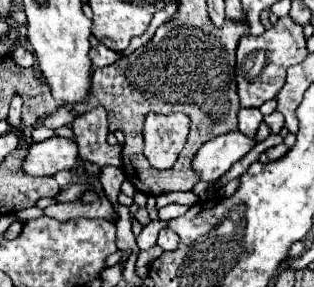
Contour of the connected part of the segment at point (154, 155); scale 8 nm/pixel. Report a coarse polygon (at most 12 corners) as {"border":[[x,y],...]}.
{"border":[[150,113],[144,155],[168,169],[182,151],[190,119]]}

